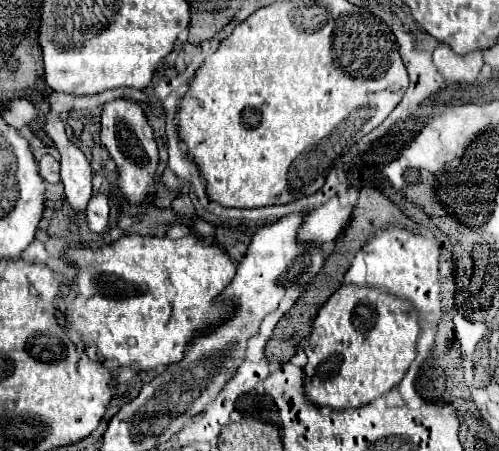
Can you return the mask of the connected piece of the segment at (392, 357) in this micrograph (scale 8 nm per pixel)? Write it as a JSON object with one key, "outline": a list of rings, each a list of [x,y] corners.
{"outline":[[[348,284],[338,288],[328,302],[318,310],[318,316],[314,320],[314,328],[310,334],[310,346],[306,350],[308,364],[304,368],[304,390],[308,398],[320,406],[320,408],[332,408],[332,410],[346,410],[346,408],[358,408],[368,402],[372,402],[378,396],[384,396],[394,386],[400,384],[404,374],[408,372],[410,364],[416,358],[416,338],[418,338],[420,326],[418,316],[410,302],[404,302],[404,298],[396,298],[384,290],[376,288],[364,288],[356,284]]]}

